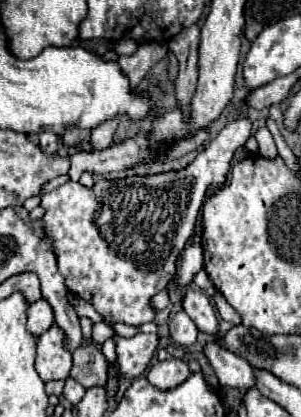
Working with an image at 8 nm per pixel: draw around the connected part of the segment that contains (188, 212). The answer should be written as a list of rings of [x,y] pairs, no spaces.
[[[240,115],[226,123],[226,127],[210,141],[210,145],[182,171],[160,173],[152,177],[126,177],[118,181],[98,181],[92,189],[80,183],[64,183],[58,189],[42,195],[42,207],[46,209],[42,221],[46,223],[46,235],[54,239],[54,251],[58,257],[58,269],[66,279],[66,287],[92,303],[106,323],[128,323],[142,325],[154,319],[154,309],[150,307],[150,297],[166,287],[166,283],[176,273],[176,257],[190,239],[198,211],[204,203],[206,189],[210,185],[224,183],[230,161],[236,149],[244,147],[252,135],[252,123],[246,115]]]

